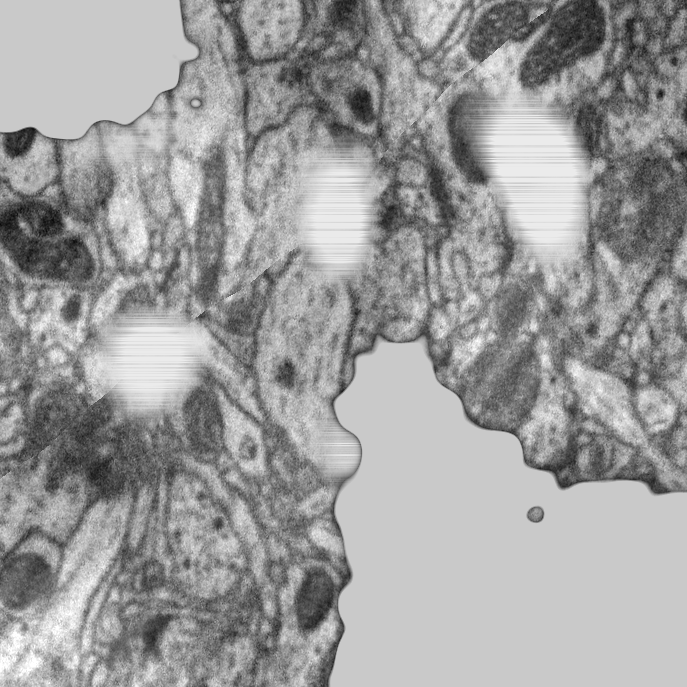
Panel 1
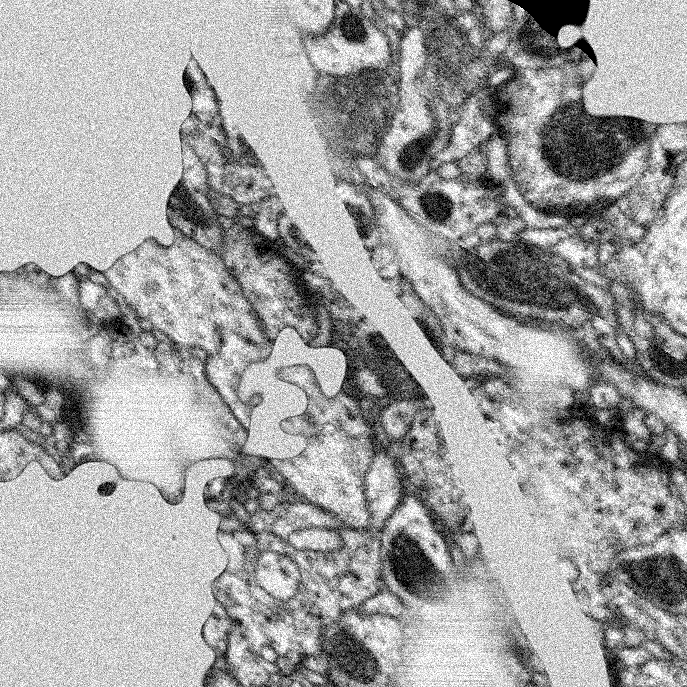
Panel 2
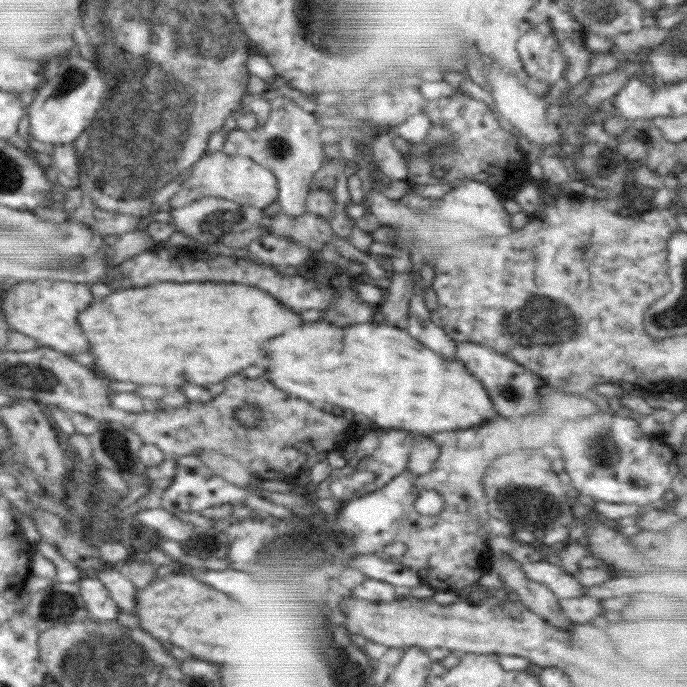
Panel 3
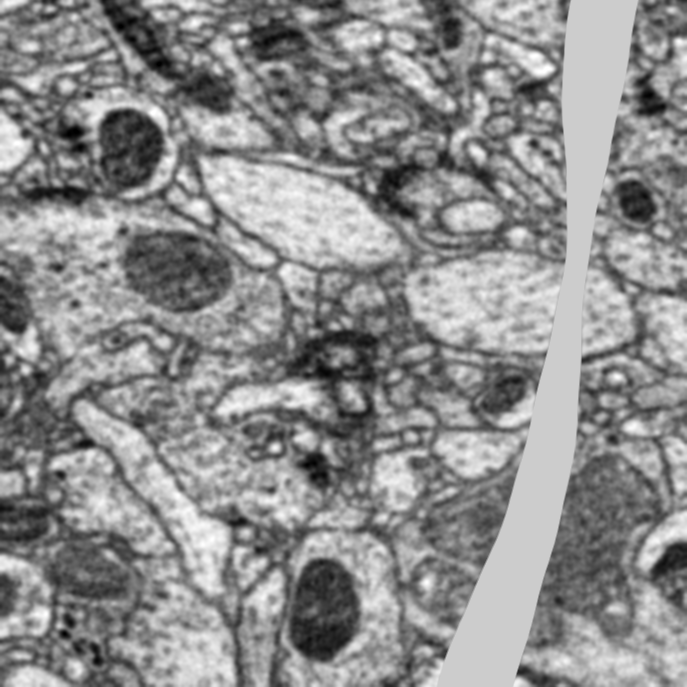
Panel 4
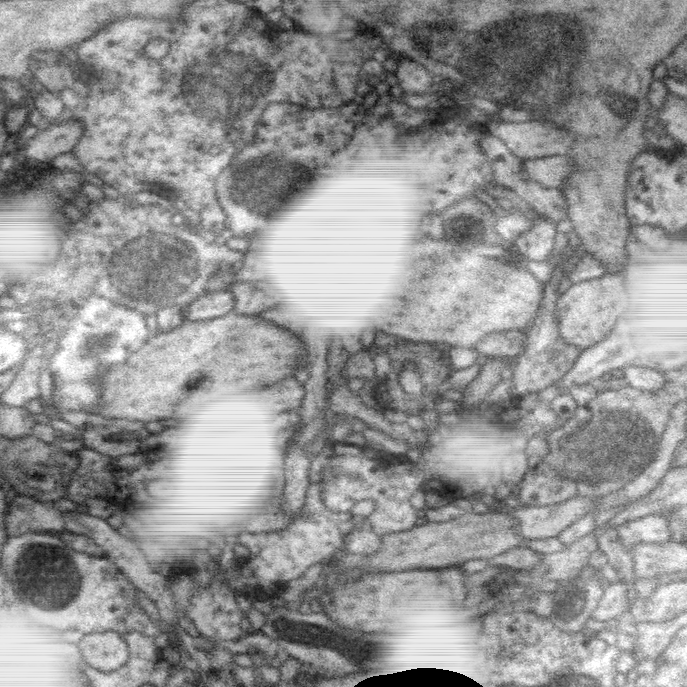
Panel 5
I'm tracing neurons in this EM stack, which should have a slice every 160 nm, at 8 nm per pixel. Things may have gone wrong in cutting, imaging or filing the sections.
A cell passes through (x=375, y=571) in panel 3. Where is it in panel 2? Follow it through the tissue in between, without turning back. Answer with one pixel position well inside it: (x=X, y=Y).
(x=213, y=622)

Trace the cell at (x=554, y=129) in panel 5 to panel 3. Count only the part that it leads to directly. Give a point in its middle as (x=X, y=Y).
(x=235, y=179)

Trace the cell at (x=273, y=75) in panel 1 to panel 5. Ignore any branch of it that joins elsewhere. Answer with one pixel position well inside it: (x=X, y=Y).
(x=586, y=314)

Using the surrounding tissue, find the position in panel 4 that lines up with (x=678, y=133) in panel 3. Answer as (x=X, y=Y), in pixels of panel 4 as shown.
(x=3, y=440)

